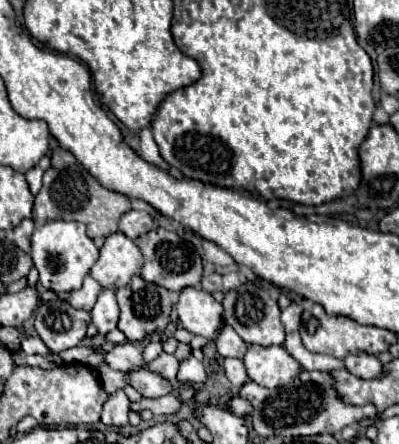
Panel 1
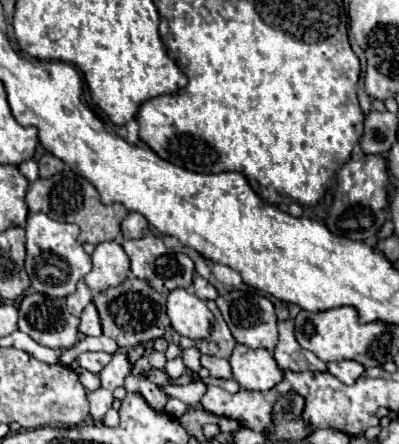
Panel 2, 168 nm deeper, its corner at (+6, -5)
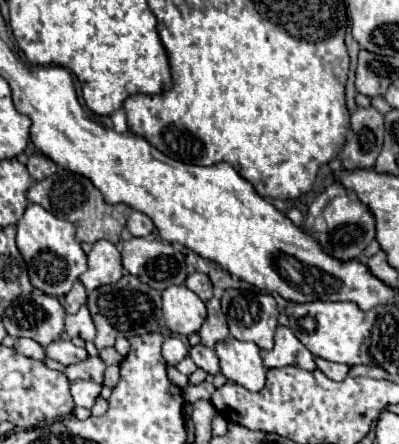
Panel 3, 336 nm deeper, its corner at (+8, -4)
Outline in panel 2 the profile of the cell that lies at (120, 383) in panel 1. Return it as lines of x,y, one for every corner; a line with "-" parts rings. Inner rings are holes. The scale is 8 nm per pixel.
78,368
76,370
78,372
78,378
82,380
82,386
86,388
86,390
98,390
100,388
100,378
98,378
98,374
92,374
92,372
88,372
88,370
82,370
82,368

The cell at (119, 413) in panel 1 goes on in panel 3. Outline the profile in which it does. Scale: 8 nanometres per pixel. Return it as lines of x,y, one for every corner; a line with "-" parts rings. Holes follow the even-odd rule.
84,379
70,383
70,393
72,393
74,403
80,407
88,407
88,409
94,405
94,399
100,395
100,389
102,387
98,383
84,381

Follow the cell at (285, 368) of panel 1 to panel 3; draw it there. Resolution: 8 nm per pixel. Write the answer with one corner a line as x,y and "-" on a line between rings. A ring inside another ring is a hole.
228,337
214,345
220,359
220,373
248,391
260,391
266,381
266,367
262,365
260,349
254,343

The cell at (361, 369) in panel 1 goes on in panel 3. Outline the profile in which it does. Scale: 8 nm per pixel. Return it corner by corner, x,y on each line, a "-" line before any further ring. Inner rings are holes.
316,357
314,361
316,361
316,367
326,377
330,377
332,381
344,381
346,375
348,375
348,371
350,371
350,367
348,365
342,365
342,363
332,363
332,361
326,361
326,359
320,359
320,357

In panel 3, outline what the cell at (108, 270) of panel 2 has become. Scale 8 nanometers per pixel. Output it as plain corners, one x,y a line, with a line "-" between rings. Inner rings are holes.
96,241
88,253
88,271
80,275
80,281
86,289
96,289
108,283
118,283
124,275
120,267
120,251
110,241

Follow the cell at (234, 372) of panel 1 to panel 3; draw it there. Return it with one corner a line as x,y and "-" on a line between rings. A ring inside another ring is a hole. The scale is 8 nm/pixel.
200,343
200,345
194,345
194,347
190,349
190,359
192,359
200,369
204,369
204,371
210,373
210,375
216,375
216,373
220,371
216,353
214,353
210,347
202,345
202,343

